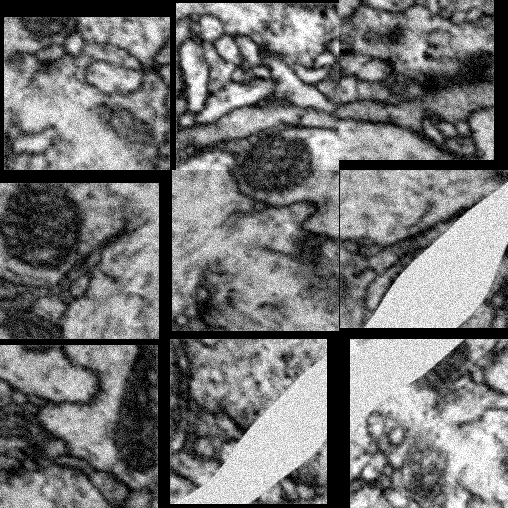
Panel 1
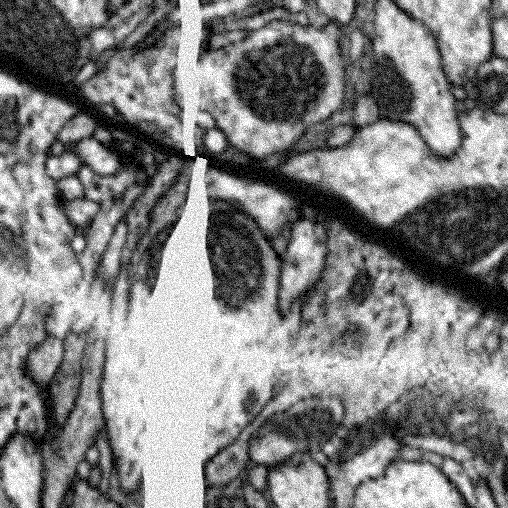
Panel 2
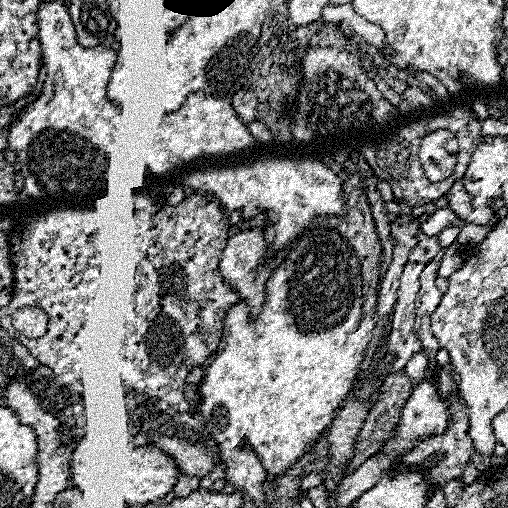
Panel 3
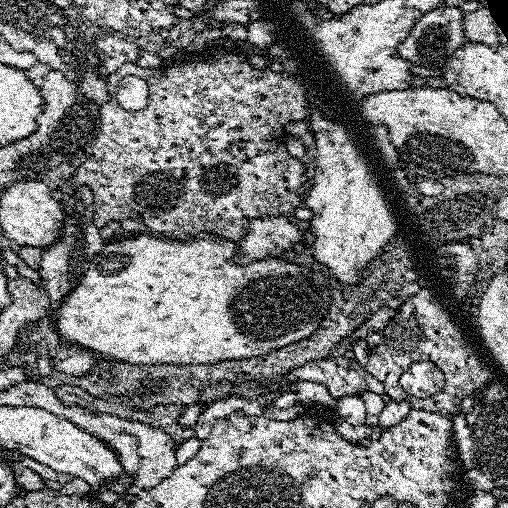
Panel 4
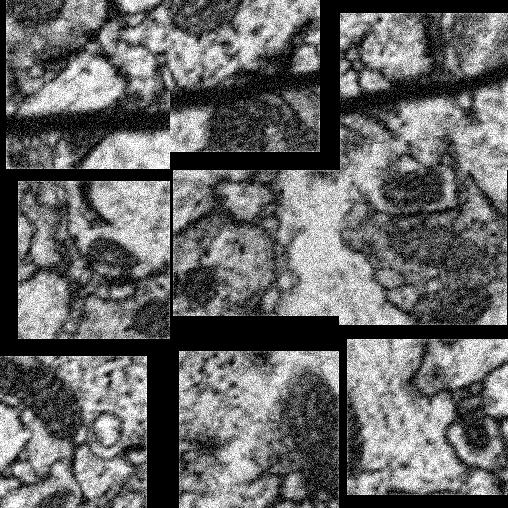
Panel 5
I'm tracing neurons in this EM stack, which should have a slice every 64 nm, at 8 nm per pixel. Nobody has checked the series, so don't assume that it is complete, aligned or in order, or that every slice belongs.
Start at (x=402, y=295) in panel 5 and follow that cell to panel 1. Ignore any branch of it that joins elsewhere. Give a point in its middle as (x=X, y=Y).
(x=49, y=308)

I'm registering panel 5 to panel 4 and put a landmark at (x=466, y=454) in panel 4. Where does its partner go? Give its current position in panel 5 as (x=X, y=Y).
(x=439, y=26)

